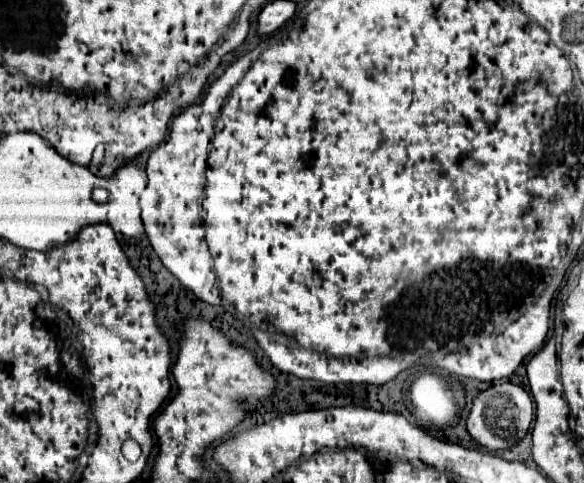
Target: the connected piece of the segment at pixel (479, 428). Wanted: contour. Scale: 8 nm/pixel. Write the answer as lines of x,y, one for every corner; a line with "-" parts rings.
500,382
492,384
488,390
480,392
472,404
470,416
466,420
466,428
470,436
484,448
496,452
496,450
508,450
518,440
522,440
530,428
532,422
532,400
526,394
526,390
512,382

